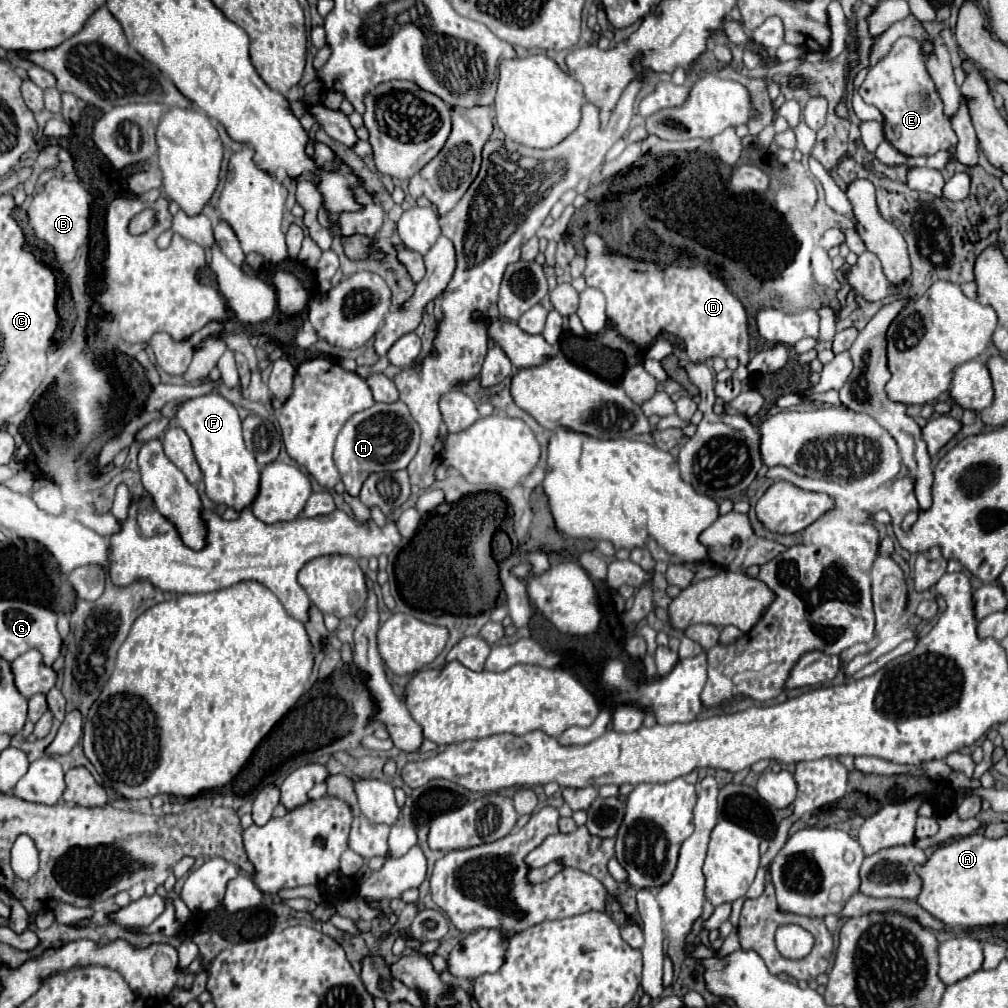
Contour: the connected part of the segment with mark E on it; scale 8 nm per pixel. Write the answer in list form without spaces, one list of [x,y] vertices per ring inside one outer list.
[[[902,36],[892,44],[890,52],[868,70],[860,86],[860,96],[866,104],[882,112],[884,138],[904,156],[930,156],[956,146],[956,134],[950,120],[944,118],[940,94],[934,88],[920,44],[914,38]]]

